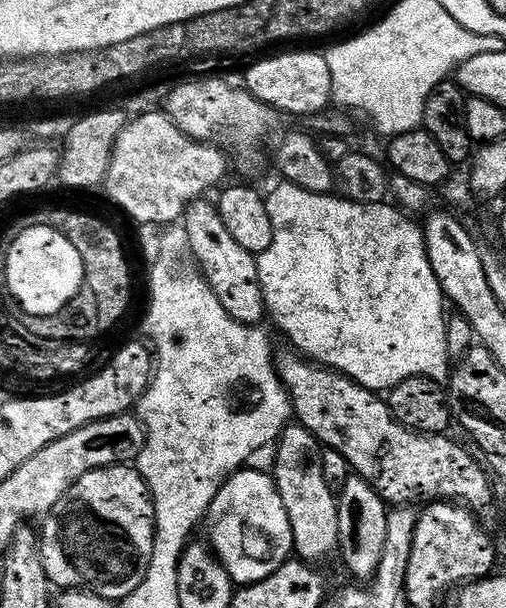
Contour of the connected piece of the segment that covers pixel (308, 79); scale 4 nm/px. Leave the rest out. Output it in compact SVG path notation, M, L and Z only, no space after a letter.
M294 48L285 54L275 54L272 58L259 58L251 61L245 67L245 89L249 90L253 98L264 103L275 112L283 110L286 114L314 114L323 113L326 105L331 105L332 72L328 68L325 53L313 54L306 48Z

